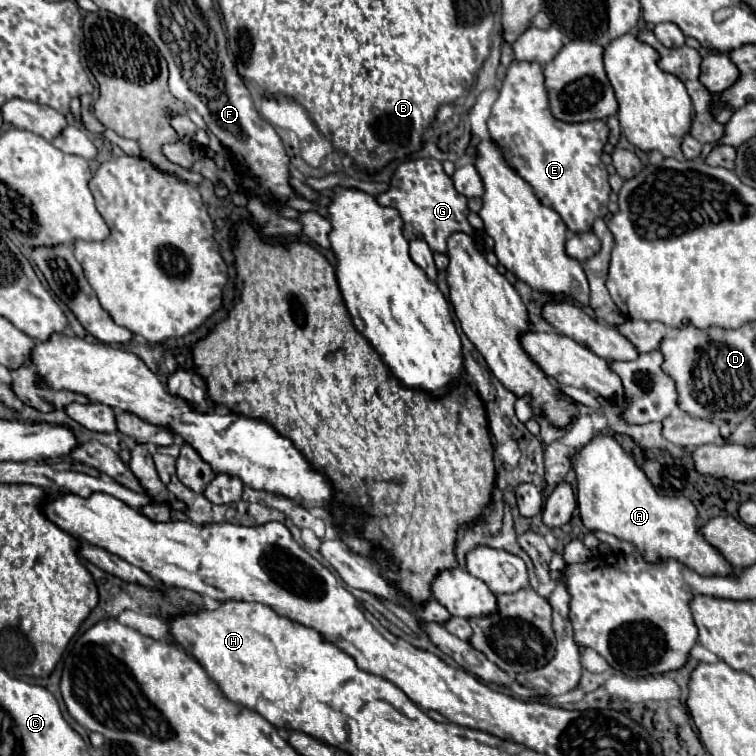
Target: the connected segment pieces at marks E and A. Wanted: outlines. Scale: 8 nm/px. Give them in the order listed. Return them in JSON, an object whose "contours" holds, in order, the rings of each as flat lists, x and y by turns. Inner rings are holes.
{"contours":[[[512,61,506,69,498,99,488,117,490,139,500,147,508,167,534,189,538,201,560,213,570,231,590,231,594,219,608,213,610,185,608,171,600,155,608,141,604,119,566,123,552,115,544,73,540,63]],[[596,433,572,455,576,471,576,501,582,523,590,531,604,531,620,541,634,543,646,563,676,559,702,577,734,575,734,567,712,547,698,527,698,511,688,497,660,495,644,471,614,437]]]}

